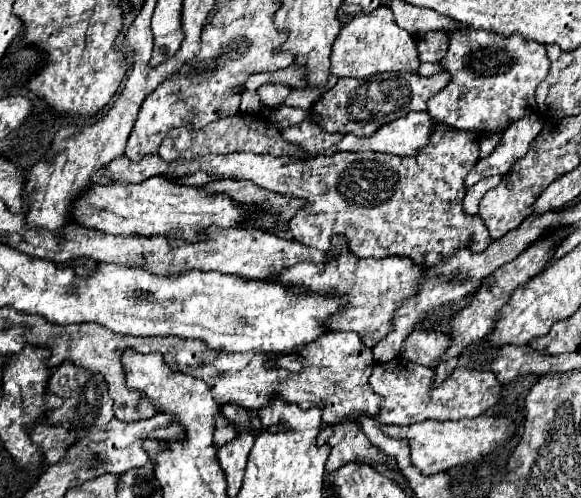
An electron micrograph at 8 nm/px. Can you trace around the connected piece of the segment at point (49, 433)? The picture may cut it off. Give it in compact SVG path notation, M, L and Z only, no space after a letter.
M42 422L32 426L30 430L30 440L42 450L44 460L48 464L56 464L58 460L64 458L66 450L74 444L74 436L62 428L62 426L44 426Z

